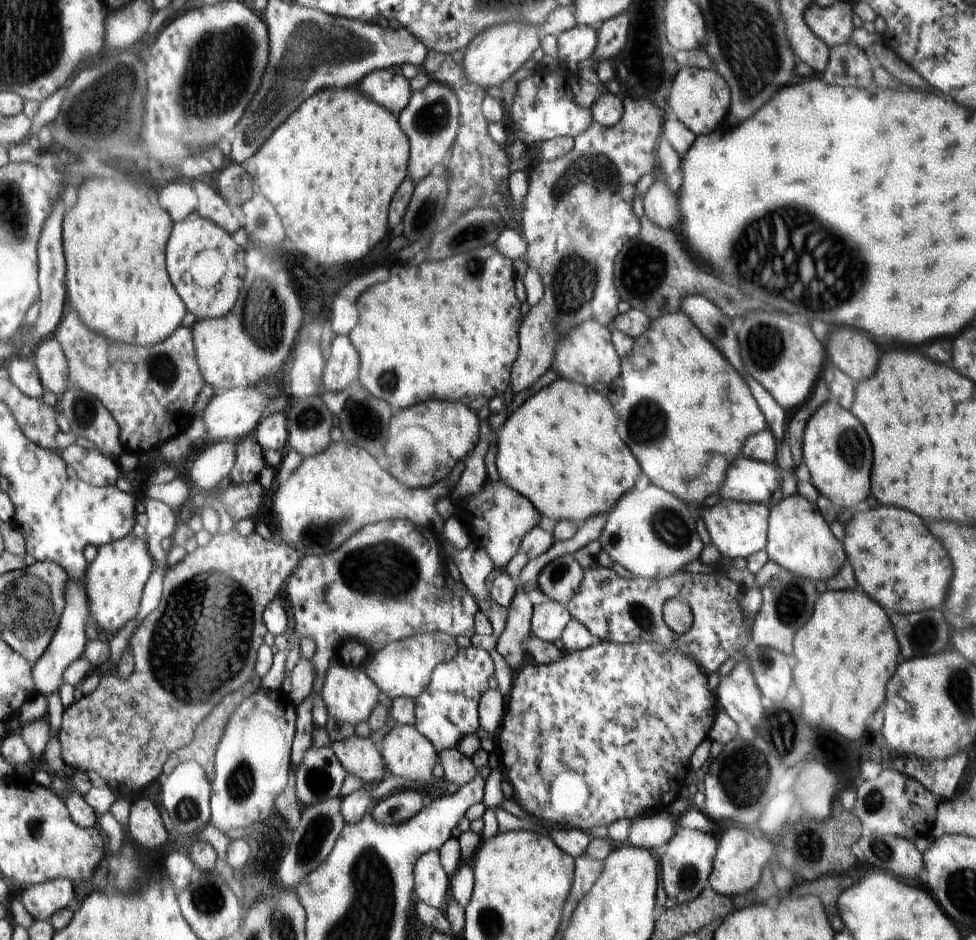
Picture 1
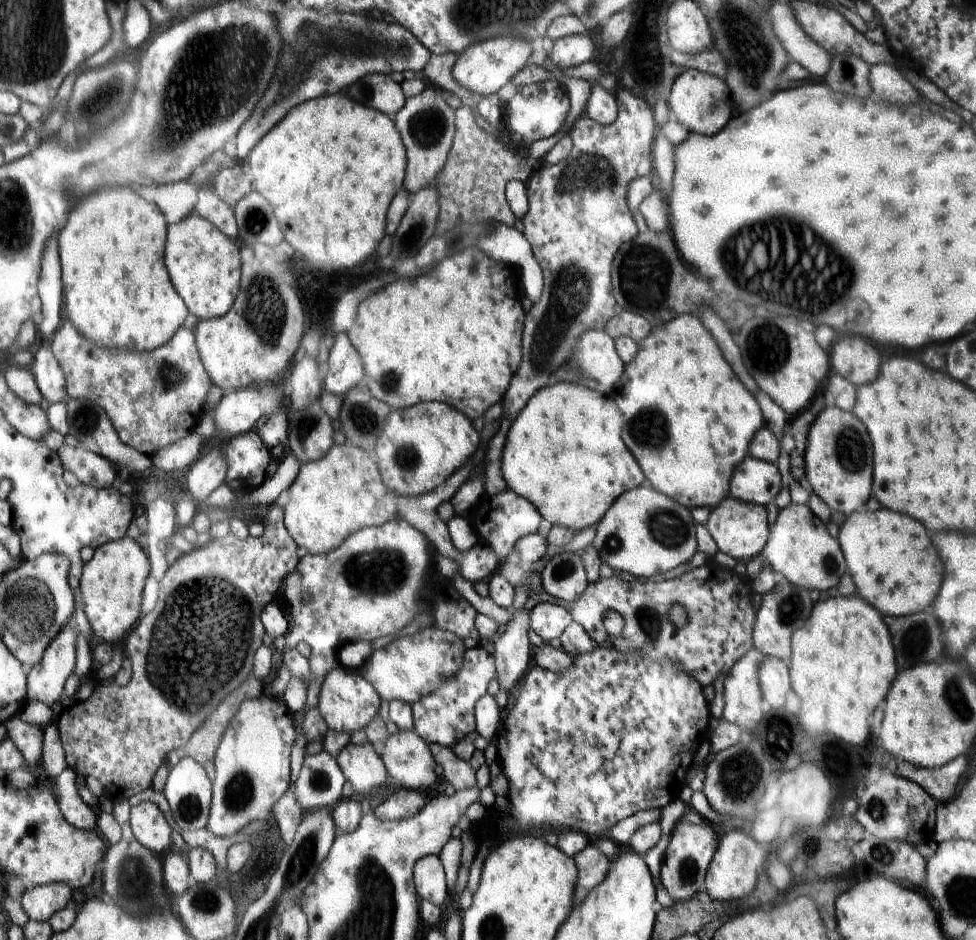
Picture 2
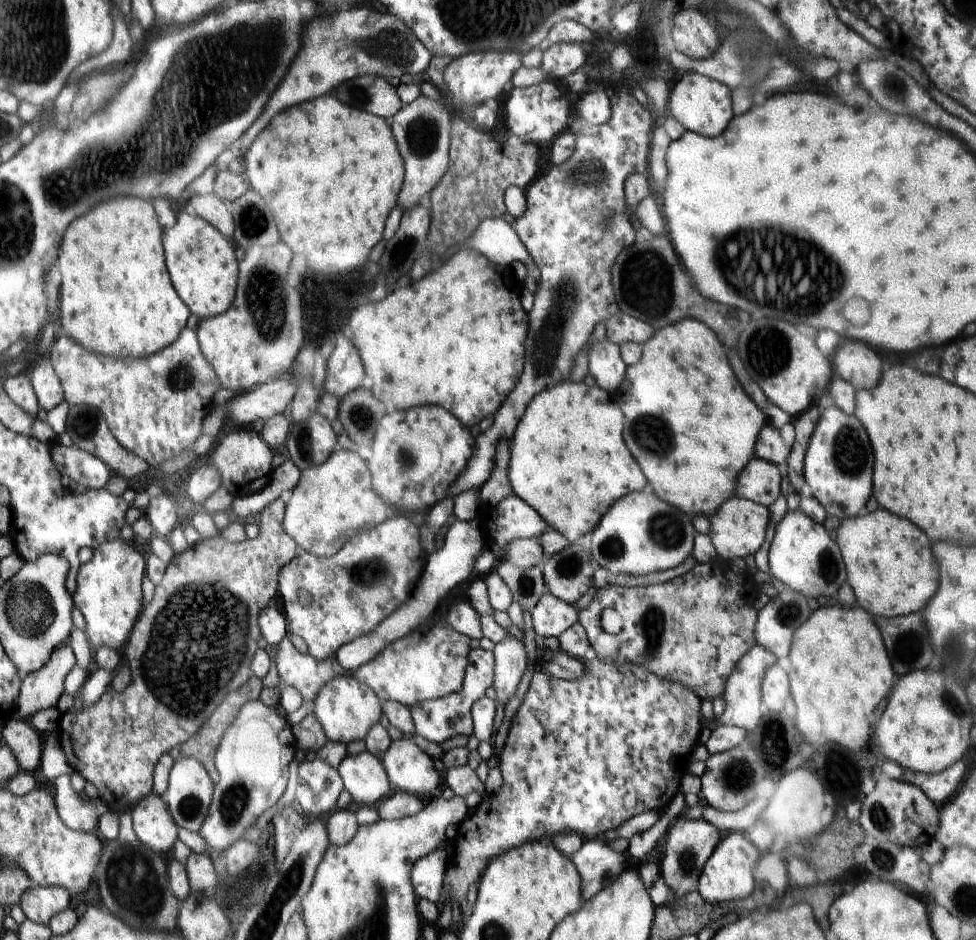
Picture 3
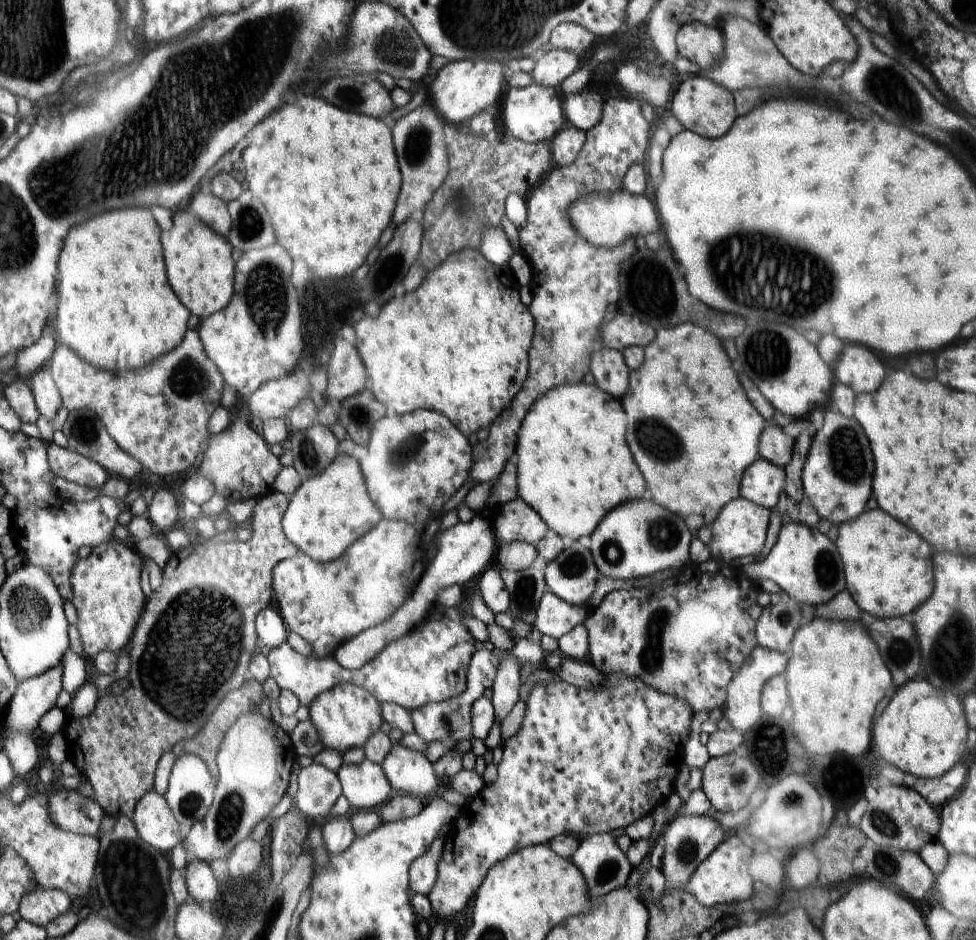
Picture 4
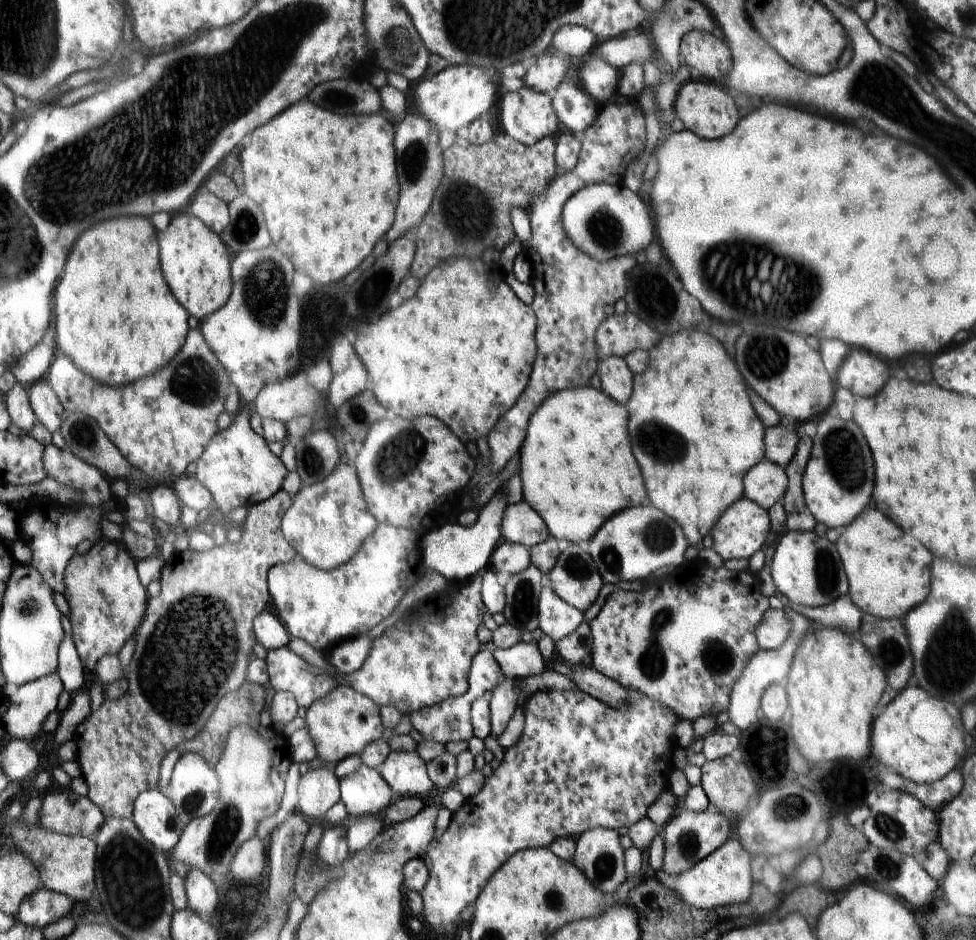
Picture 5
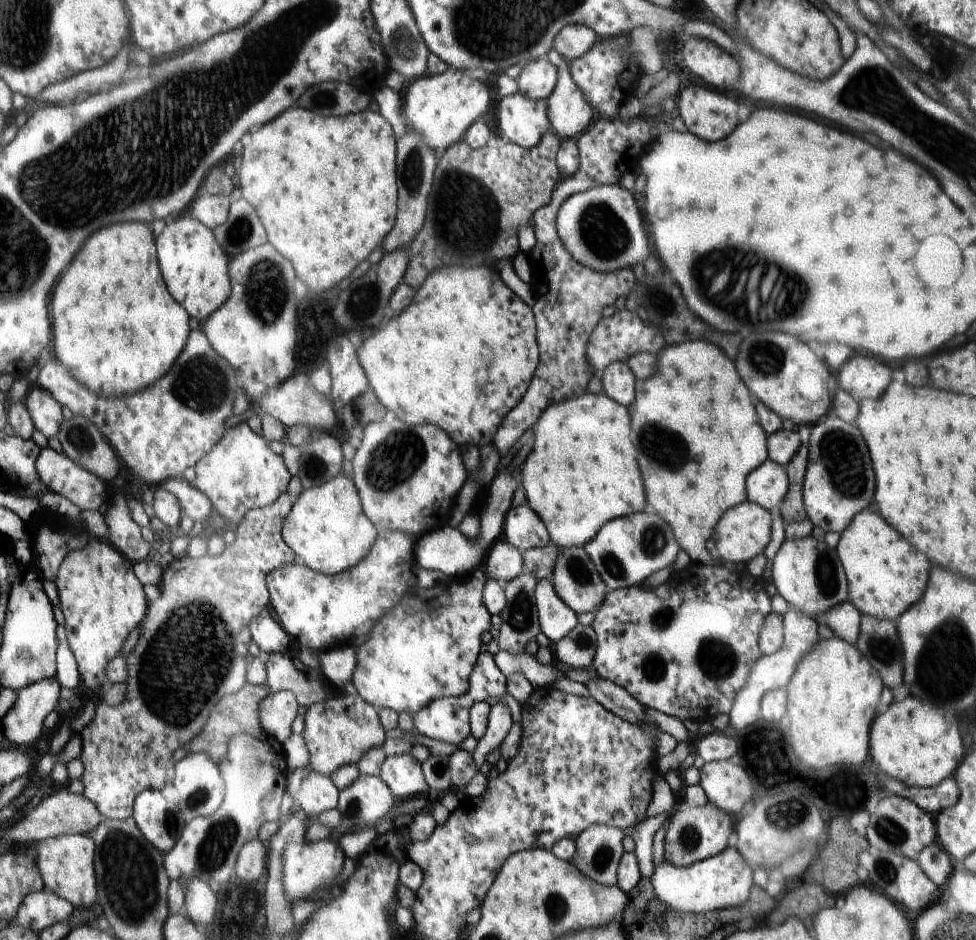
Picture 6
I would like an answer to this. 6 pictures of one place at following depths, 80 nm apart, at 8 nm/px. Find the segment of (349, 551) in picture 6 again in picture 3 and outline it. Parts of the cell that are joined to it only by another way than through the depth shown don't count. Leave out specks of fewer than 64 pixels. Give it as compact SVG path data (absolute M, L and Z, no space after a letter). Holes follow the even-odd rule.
M338 447L324 464L301 472L298 484L293 488L292 497L285 504L283 527L286 534L301 546L301 550L317 557L331 557L342 550L344 544L352 540L360 531L370 531L396 515L414 519L416 524L420 523L422 527L428 512L422 515L412 515L390 506L373 488L367 461L350 449Z

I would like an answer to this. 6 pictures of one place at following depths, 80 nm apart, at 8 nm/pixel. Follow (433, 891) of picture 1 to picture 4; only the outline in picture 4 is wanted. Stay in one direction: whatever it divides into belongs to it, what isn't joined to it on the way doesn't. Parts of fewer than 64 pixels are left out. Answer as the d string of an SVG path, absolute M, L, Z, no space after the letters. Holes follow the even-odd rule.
M444 838L434 840L430 850L410 865L409 880L414 894L428 896L430 889L435 885L437 864L442 856L444 843Z

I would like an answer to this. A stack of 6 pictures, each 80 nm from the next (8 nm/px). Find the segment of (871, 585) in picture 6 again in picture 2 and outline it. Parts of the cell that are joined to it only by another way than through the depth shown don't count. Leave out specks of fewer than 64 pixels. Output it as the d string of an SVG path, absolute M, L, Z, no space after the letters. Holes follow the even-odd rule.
M880 508L876 512L852 512L846 517L846 522L840 527L838 534L839 544L842 546L843 556L846 558L847 570L852 576L857 593L868 604L878 608L880 612L890 616L915 615L916 612L926 611L933 606L944 580L944 562L938 556L936 548L932 546L924 526L900 512L892 512L886 508Z

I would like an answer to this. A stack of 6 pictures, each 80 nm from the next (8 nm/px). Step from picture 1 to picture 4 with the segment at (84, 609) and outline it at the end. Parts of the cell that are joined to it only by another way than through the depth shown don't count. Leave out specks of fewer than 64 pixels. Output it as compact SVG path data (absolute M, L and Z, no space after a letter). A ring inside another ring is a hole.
M62 663L46 674L20 684L9 709L8 728L32 733L44 727L47 714L58 706L58 698L64 692L64 671Z

